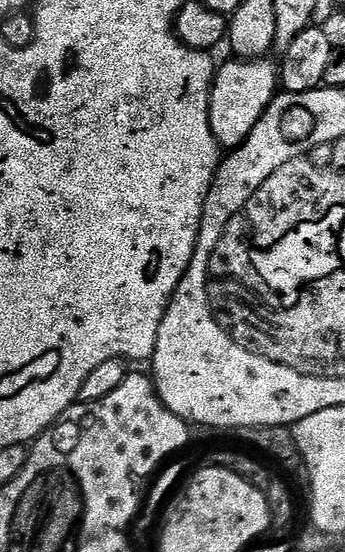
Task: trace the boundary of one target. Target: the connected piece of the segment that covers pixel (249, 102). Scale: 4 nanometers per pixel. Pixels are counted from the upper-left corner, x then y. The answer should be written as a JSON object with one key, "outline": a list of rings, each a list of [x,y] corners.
{"outline":[[[267,57],[251,60],[231,60],[217,69],[212,80],[212,95],[208,119],[216,137],[216,143],[231,152],[242,145],[250,136],[254,124],[266,112],[266,108],[278,93],[278,66]]]}

